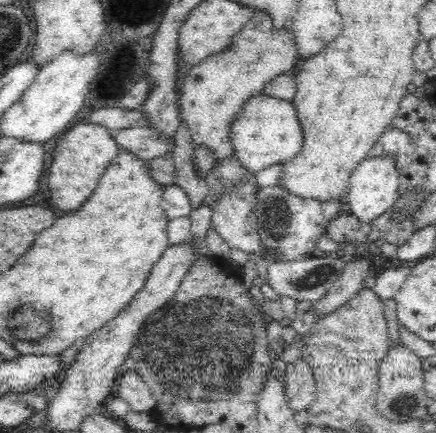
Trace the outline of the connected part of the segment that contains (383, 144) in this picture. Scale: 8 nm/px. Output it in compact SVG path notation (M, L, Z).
M390 125L378 138L378 141L375 142L369 156L378 157L378 155L394 153L397 158L397 167L401 171L413 162L415 150L416 143L414 138L408 132L396 129Z

